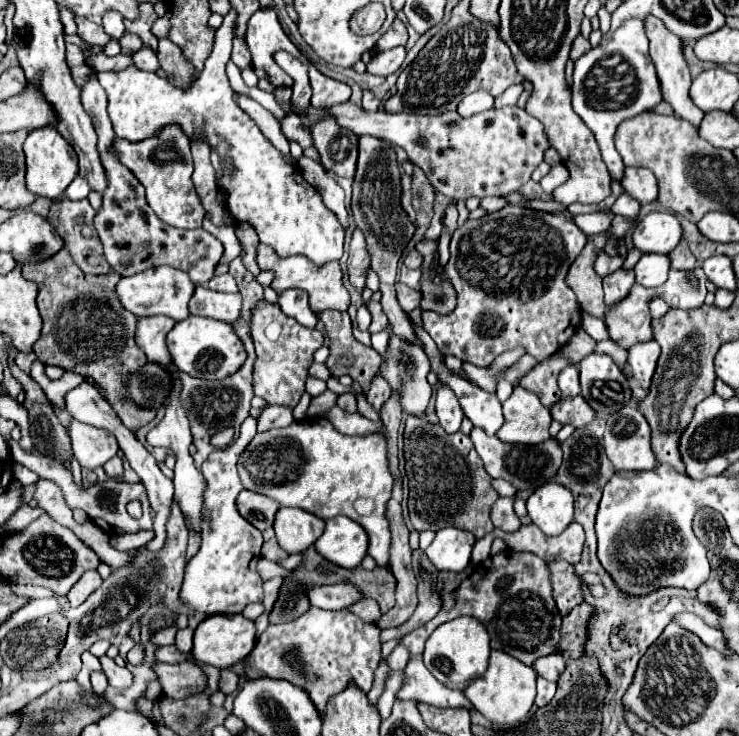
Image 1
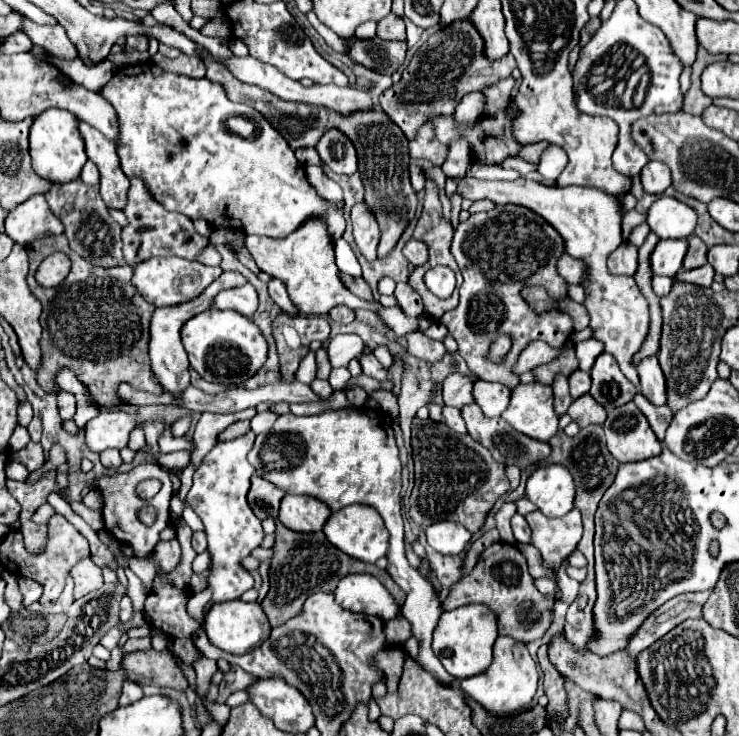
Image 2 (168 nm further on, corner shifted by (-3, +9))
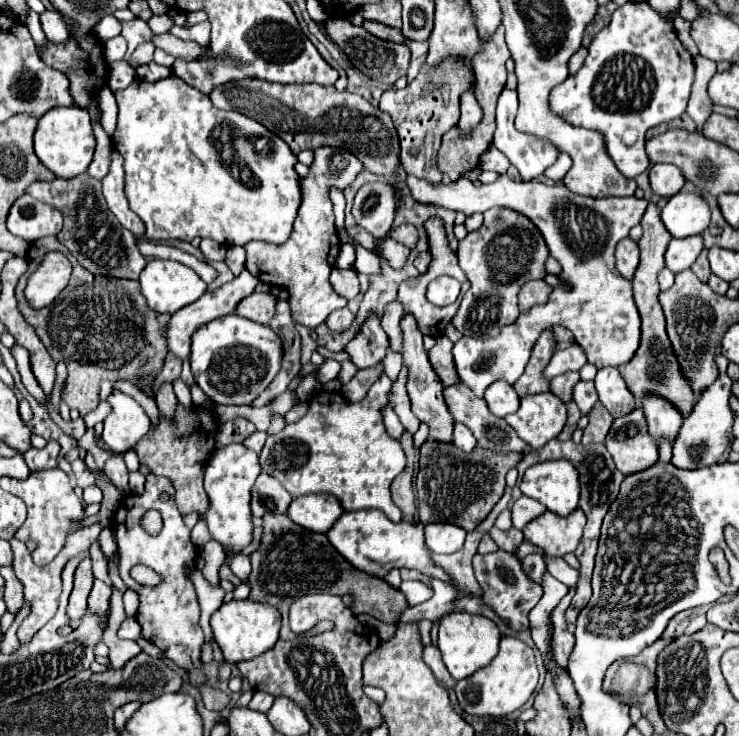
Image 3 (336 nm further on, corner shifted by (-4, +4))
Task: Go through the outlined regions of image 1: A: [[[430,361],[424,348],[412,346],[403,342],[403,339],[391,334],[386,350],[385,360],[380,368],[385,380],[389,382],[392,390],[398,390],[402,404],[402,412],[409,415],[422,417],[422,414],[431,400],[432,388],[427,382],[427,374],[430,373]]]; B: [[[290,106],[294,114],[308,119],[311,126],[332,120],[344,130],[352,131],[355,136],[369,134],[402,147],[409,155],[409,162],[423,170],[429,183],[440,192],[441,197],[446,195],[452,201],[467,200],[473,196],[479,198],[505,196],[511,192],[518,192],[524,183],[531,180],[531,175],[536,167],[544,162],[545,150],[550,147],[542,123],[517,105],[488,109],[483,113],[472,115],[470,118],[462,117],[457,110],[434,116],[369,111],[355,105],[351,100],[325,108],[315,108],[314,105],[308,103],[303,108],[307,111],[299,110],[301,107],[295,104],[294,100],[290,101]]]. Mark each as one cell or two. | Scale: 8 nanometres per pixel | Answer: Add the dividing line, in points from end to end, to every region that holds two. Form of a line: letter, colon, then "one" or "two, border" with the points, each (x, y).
A: one
B: one

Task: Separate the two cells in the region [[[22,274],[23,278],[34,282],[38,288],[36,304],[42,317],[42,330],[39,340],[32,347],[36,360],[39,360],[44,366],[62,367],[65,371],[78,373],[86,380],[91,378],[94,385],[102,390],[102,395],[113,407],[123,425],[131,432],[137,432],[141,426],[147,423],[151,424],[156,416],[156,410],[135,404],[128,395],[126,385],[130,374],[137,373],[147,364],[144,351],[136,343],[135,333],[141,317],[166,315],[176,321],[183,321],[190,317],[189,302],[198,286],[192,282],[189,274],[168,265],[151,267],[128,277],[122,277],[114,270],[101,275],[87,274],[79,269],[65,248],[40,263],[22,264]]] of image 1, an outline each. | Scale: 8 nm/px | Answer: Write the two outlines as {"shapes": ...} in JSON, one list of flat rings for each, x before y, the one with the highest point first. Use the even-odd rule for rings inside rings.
{"shapes":[[[65,248,40,263,22,264,22,274,23,278,34,282,38,288,36,304,42,317,42,330,39,340,32,347,36,360,39,360,44,366,62,367,65,371,78,373,86,380,91,378,94,385,102,390,102,395,113,407,123,425,131,432,137,432,141,426,147,423,151,424,156,416,156,410,135,404,128,395,128,386,126,385,130,374,137,373,147,364,147,358,135,340,139,317,127,311,117,295,116,286,122,275,114,270,101,275,83,273]],[[162,265,151,267,128,277,122,277,116,286,117,295,123,307,136,317,150,317,166,315,176,321,183,321,190,317,189,302,197,284,192,282,189,274,183,270]]]}

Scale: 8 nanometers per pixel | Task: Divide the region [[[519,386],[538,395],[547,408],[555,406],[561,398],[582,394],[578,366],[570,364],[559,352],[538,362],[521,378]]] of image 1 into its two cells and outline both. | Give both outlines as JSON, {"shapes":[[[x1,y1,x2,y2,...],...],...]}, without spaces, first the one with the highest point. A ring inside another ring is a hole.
{"shapes":[[[554,353,550,358,538,362,531,372,522,377,519,386,538,395,543,406,547,408,555,406,555,403,563,398,558,387,559,372,569,364,570,362,562,354]],[[569,364,558,375,558,387,564,397,575,397,582,394,578,366]]]}

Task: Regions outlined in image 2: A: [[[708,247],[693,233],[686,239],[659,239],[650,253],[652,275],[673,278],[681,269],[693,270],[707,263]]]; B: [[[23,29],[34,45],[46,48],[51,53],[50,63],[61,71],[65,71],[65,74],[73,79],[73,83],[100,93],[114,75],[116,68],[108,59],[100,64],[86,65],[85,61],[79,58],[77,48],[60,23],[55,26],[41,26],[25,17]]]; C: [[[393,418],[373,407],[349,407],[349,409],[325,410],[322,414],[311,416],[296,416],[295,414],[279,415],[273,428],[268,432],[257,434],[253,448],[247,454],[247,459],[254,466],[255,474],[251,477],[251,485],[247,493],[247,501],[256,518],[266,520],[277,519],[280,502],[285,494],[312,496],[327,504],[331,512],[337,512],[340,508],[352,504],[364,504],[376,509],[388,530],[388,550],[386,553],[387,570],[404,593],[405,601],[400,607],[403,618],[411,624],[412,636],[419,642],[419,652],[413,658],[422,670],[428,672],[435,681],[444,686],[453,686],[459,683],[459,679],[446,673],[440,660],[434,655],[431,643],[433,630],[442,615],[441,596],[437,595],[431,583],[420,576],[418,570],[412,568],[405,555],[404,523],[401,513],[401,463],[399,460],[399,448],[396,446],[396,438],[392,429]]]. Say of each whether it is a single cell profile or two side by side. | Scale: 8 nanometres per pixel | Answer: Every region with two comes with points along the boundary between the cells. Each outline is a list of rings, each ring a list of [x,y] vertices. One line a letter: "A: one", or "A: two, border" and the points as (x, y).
A: two, border (686, 239), (687, 248), (682, 258), (683, 268)
B: two, border (52, 56), (54, 54), (63, 59), (78, 57)
C: two, border (255, 473), (264, 477), (285, 493)

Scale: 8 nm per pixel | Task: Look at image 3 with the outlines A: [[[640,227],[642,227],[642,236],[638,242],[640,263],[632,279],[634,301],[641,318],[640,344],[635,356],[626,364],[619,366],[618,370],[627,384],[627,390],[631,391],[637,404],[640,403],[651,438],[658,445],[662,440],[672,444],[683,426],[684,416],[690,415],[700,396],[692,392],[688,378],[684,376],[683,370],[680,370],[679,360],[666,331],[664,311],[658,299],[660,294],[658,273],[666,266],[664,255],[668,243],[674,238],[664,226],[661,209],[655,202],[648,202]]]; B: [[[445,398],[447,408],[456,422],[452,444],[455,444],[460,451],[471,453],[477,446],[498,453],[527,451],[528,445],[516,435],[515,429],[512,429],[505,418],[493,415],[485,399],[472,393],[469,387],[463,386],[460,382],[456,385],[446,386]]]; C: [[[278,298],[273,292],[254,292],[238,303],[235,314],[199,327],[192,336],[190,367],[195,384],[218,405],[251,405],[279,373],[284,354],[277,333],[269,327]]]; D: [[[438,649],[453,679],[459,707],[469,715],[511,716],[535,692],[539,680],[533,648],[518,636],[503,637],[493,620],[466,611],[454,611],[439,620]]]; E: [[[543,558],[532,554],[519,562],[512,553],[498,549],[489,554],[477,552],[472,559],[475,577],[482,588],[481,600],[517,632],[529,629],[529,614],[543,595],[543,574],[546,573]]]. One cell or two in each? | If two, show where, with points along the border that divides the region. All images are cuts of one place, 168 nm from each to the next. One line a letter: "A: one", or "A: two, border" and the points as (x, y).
A: two, border (640, 403), (640, 400), (645, 395), (657, 394), (662, 396), (683, 416)
B: two, border (456, 422), (461, 422), (469, 429), (478, 445)
C: two, border (235, 314), (262, 324), (268, 324)
D: two, border (501, 635), (496, 654), (491, 661), (472, 674), (456, 681)
E: two, border (520, 562), (522, 572), (531, 581), (541, 586)

